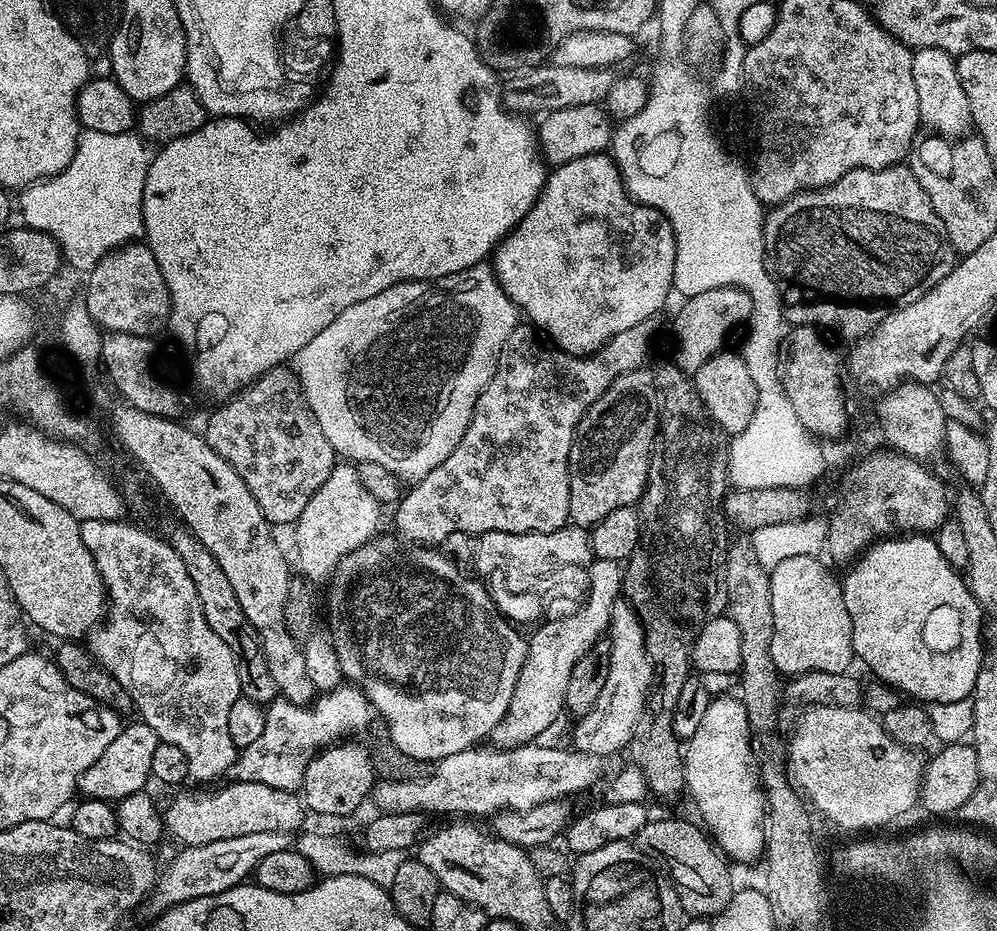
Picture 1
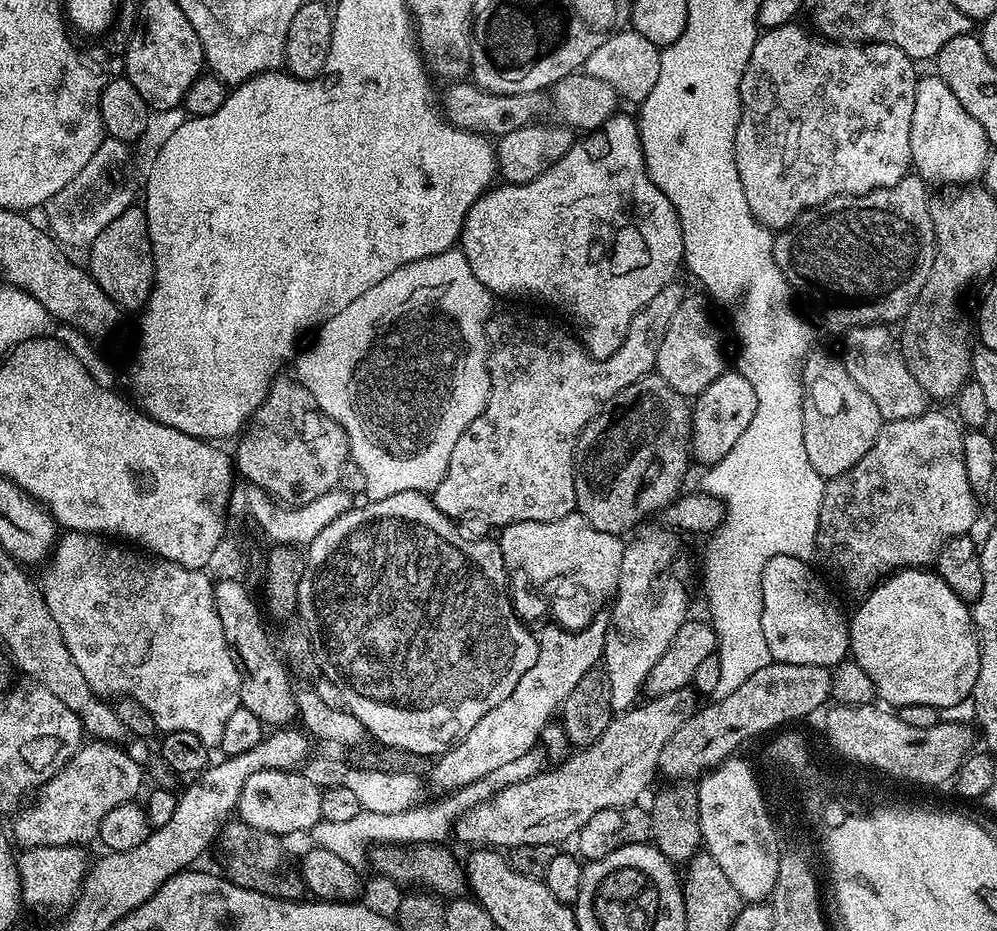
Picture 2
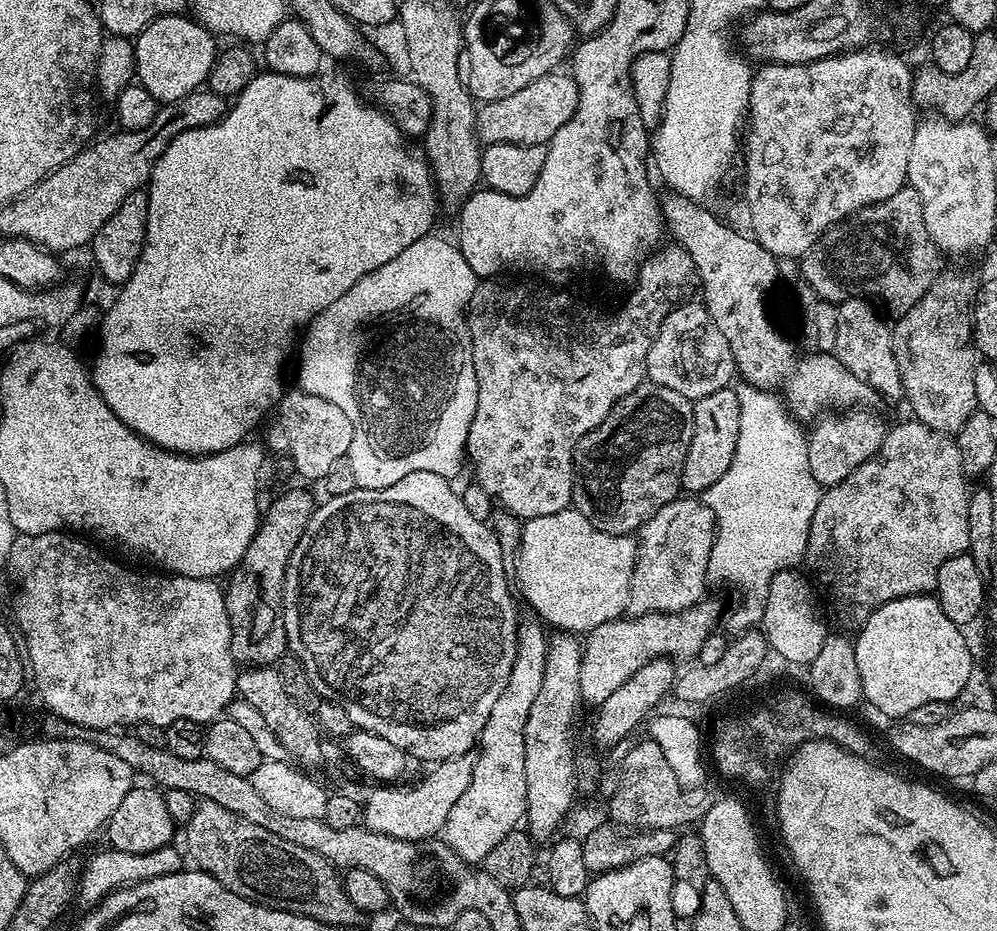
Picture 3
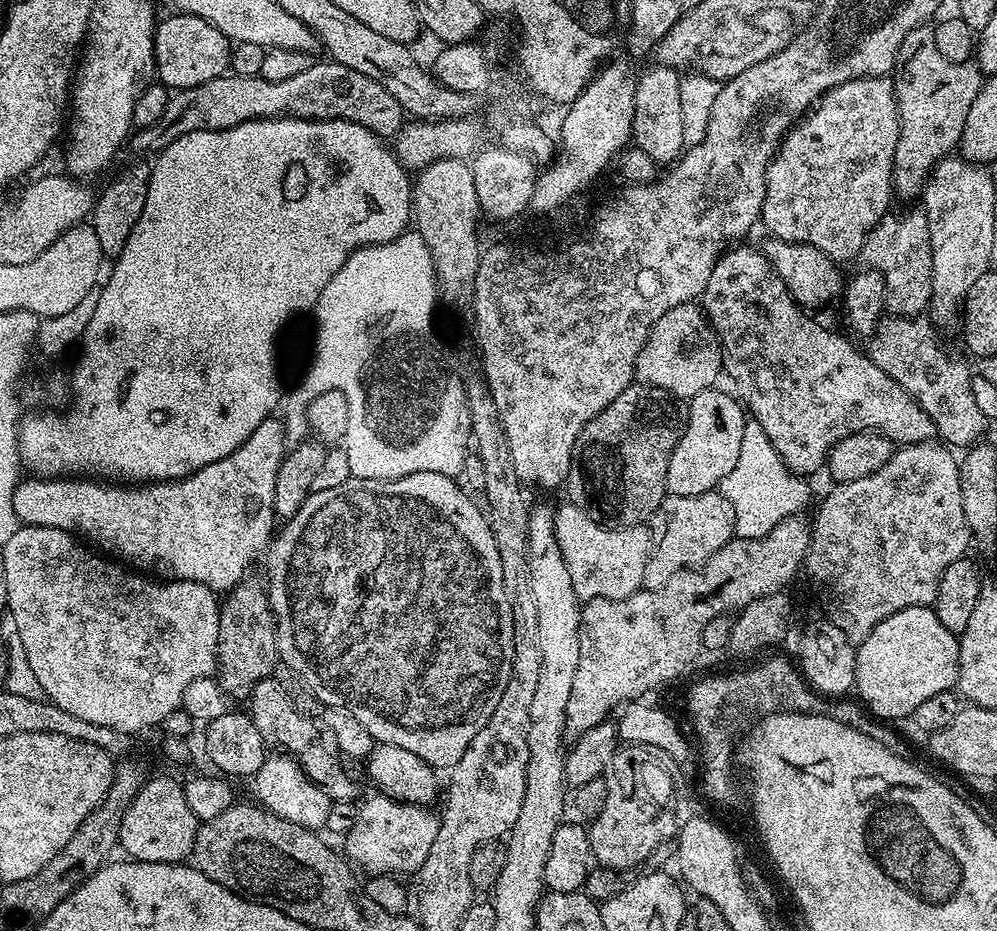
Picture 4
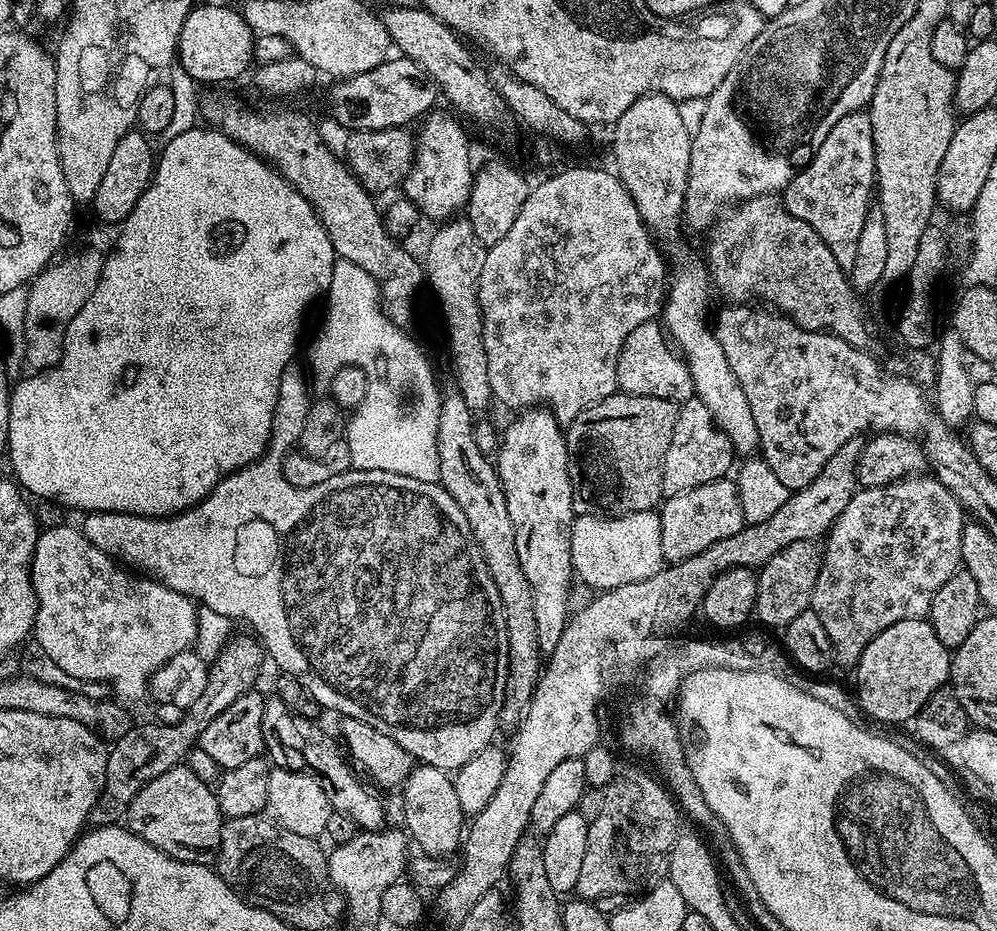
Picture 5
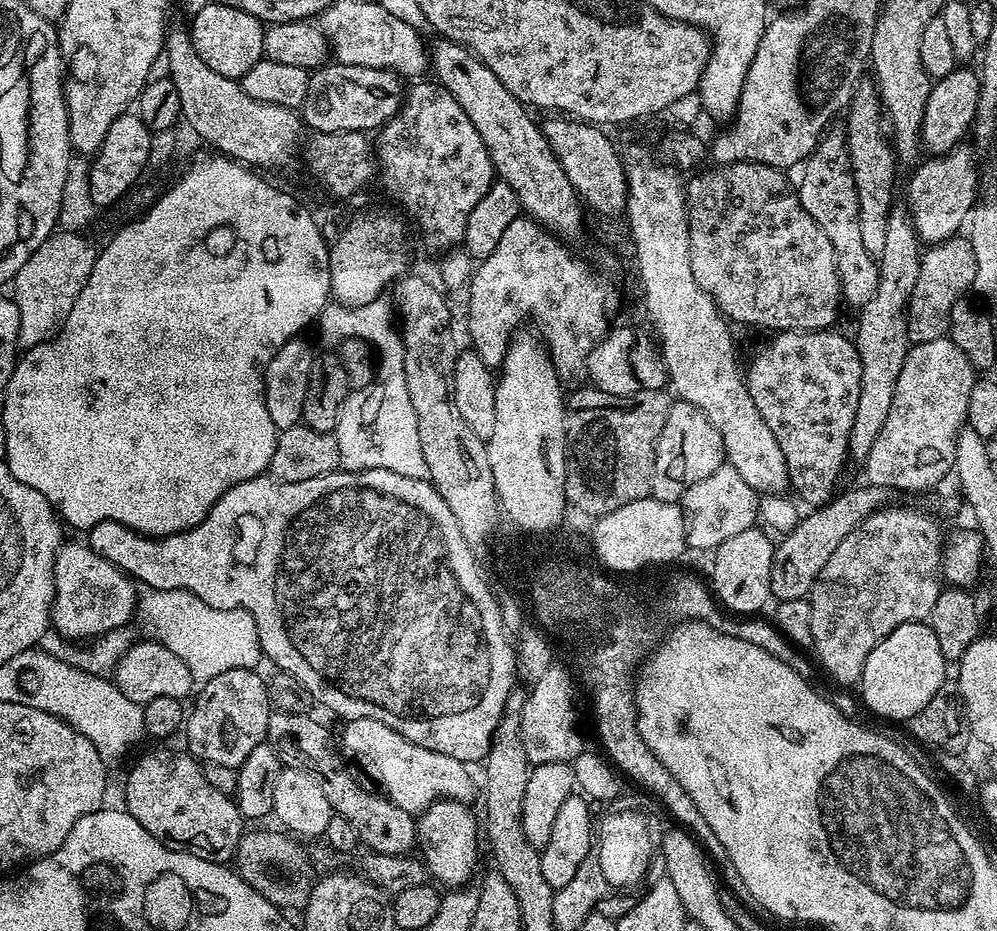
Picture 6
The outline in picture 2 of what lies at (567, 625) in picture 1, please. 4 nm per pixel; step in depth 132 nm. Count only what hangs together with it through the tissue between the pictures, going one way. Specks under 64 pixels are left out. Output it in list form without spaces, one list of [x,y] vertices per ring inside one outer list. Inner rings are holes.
[[[604,610],[597,611],[588,621],[588,625],[579,630],[558,626],[560,628],[544,628],[538,632],[538,658],[534,666],[530,666],[530,670],[526,670],[526,674],[518,678],[518,686],[514,686],[514,691],[503,702],[498,702],[494,710],[488,711],[473,726],[470,734],[466,734],[466,738],[452,745],[433,763],[431,775],[436,776],[437,782],[442,787],[448,788],[444,790],[455,790],[472,782],[478,782],[479,779],[486,778],[486,774],[493,773],[495,769],[500,769],[506,763],[517,761],[522,754],[538,744],[542,730],[561,711],[561,704],[574,686],[581,681],[584,674],[601,663],[604,655],[604,639],[610,623],[609,613],[602,611]]]

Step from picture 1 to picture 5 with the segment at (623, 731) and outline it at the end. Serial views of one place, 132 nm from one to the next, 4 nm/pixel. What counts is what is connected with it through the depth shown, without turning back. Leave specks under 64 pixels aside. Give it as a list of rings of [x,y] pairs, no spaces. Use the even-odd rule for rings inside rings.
[[[731,479],[711,480],[688,492],[669,496],[659,505],[660,525],[662,526],[662,552],[668,564],[678,564],[681,560],[702,554],[714,542],[738,534],[746,527],[742,502]]]

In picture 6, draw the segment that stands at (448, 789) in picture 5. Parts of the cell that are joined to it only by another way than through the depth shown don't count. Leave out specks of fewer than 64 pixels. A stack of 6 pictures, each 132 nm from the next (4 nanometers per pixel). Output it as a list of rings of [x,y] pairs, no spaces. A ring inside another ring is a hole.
[[[435,800],[416,820],[418,852],[428,868],[428,875],[437,885],[445,884],[443,887],[448,890],[465,887],[471,881],[468,879],[476,872],[480,844],[482,848],[478,816],[468,807],[467,803],[458,800]]]

